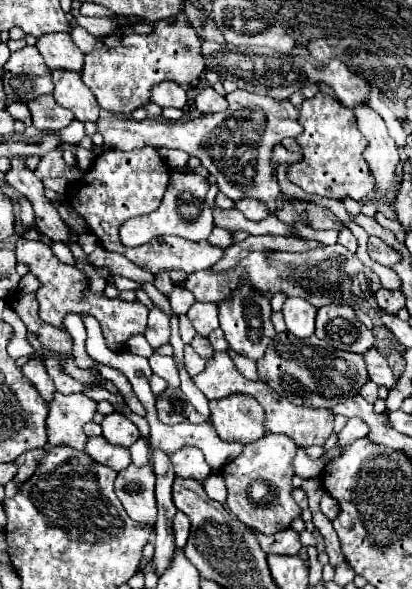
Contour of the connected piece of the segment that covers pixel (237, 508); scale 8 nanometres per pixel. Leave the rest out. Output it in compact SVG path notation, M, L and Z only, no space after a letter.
M264 435L256 443L248 443L234 461L220 469L220 475L226 481L228 497L226 507L242 521L246 527L256 529L264 535L278 533L288 529L302 509L292 499L292 459L298 451L298 445L286 435Z

